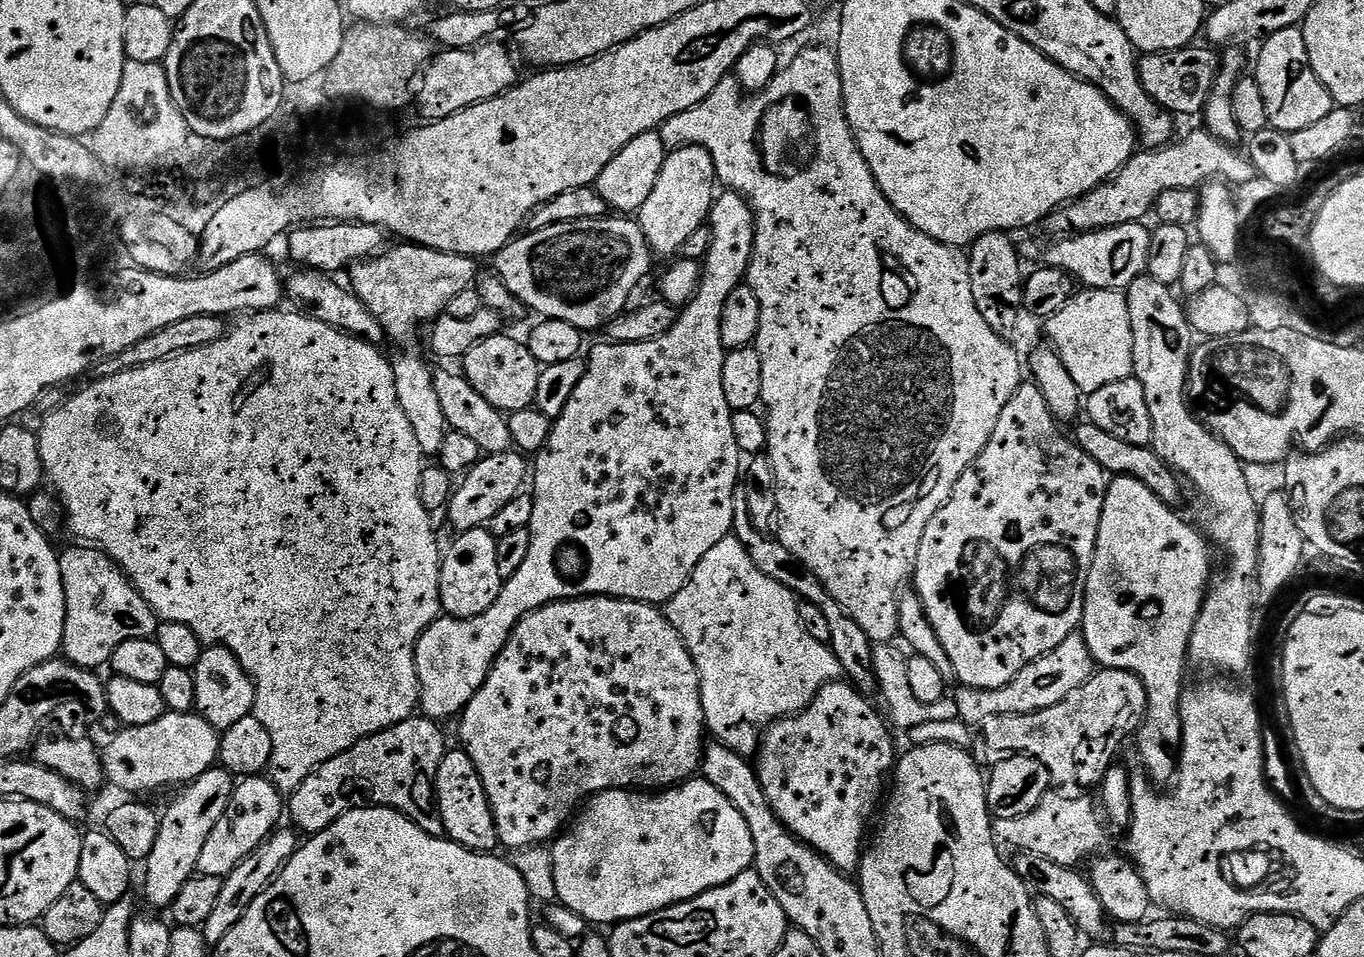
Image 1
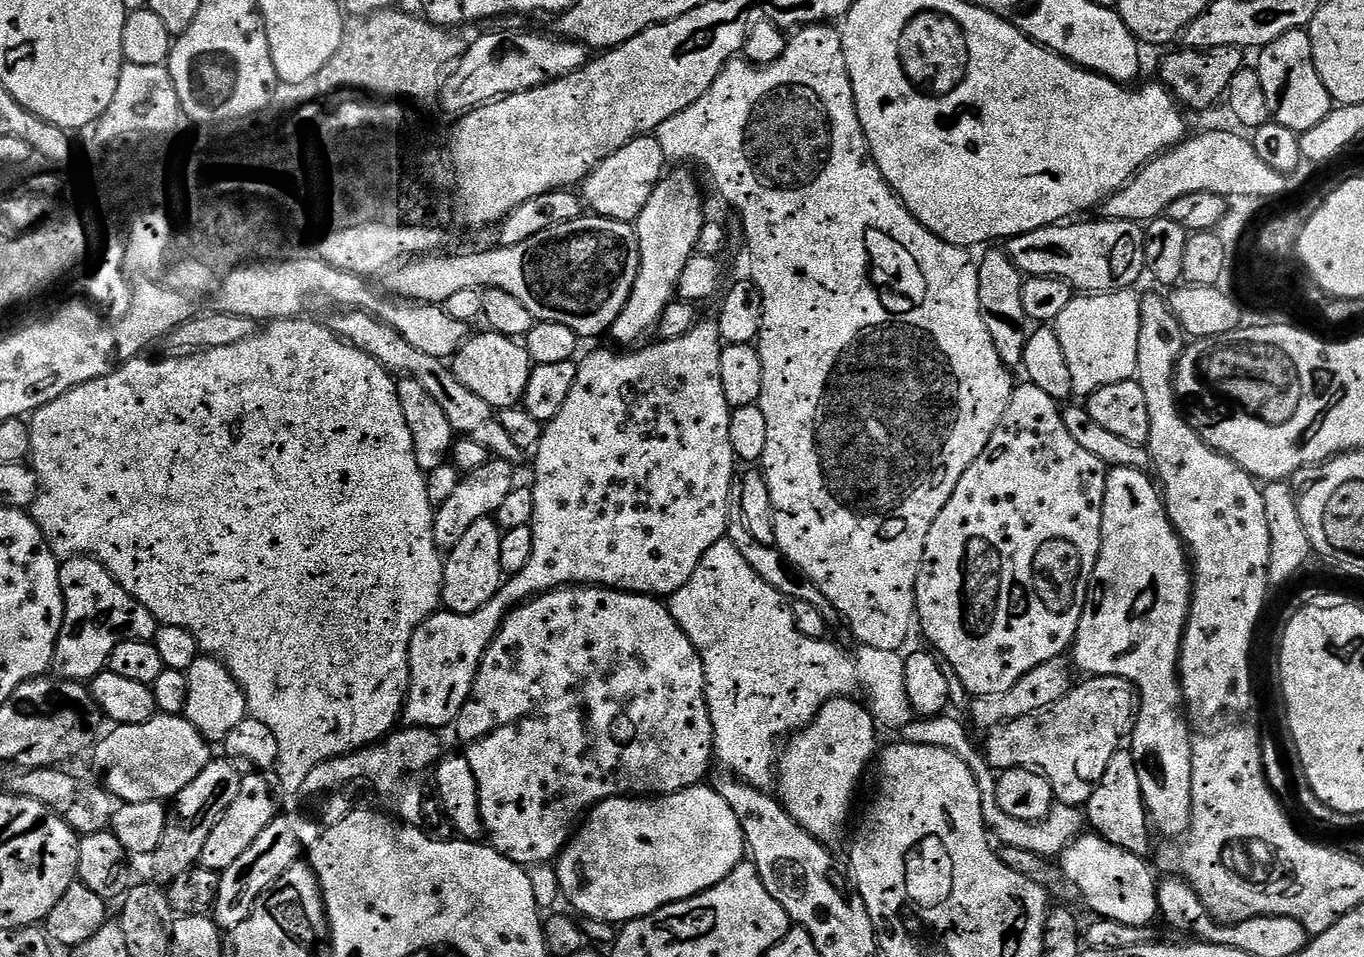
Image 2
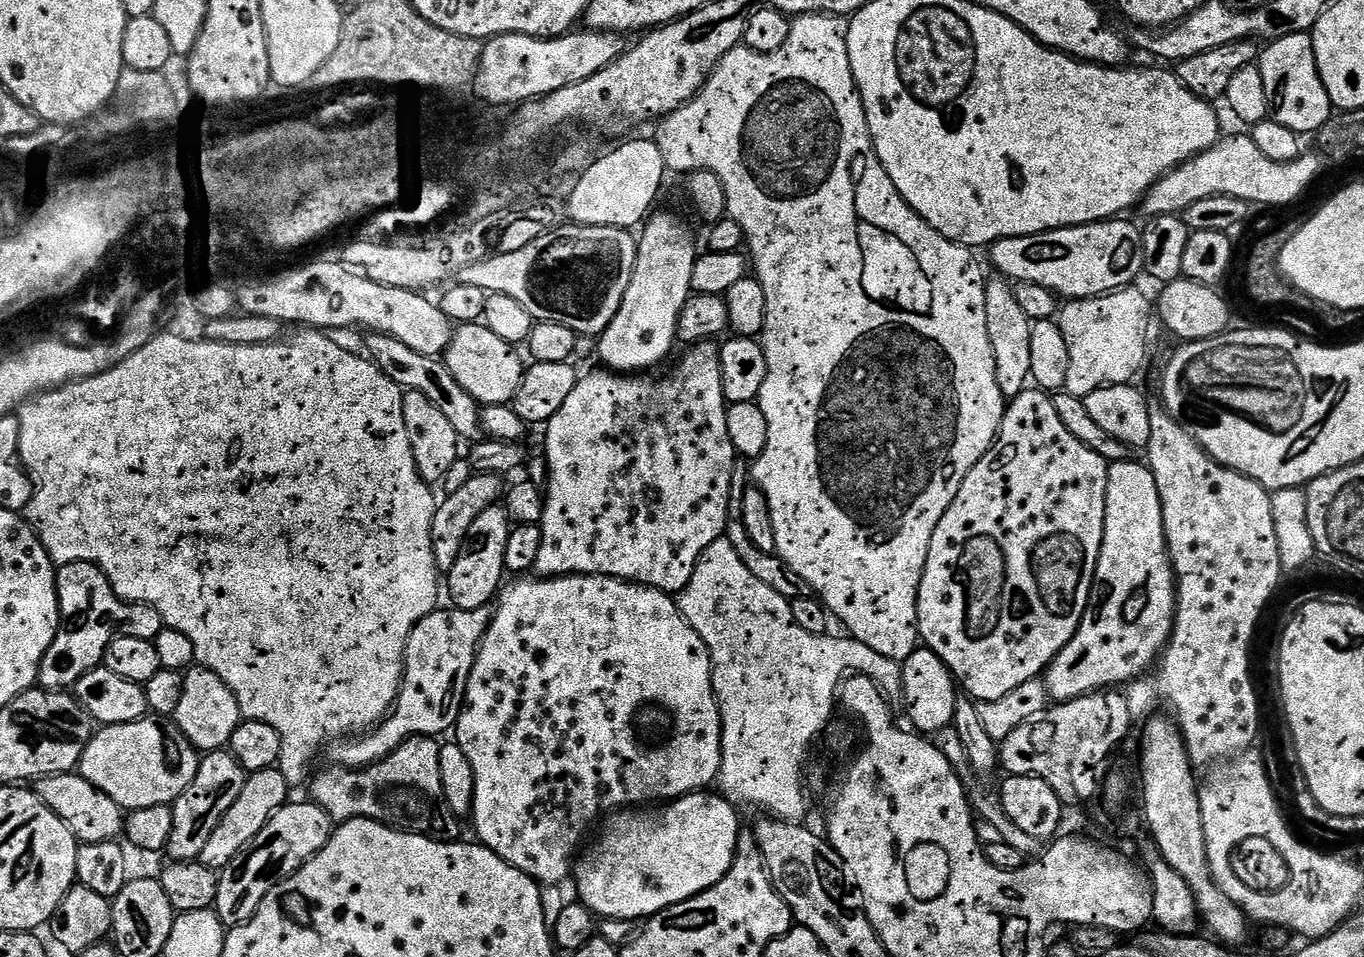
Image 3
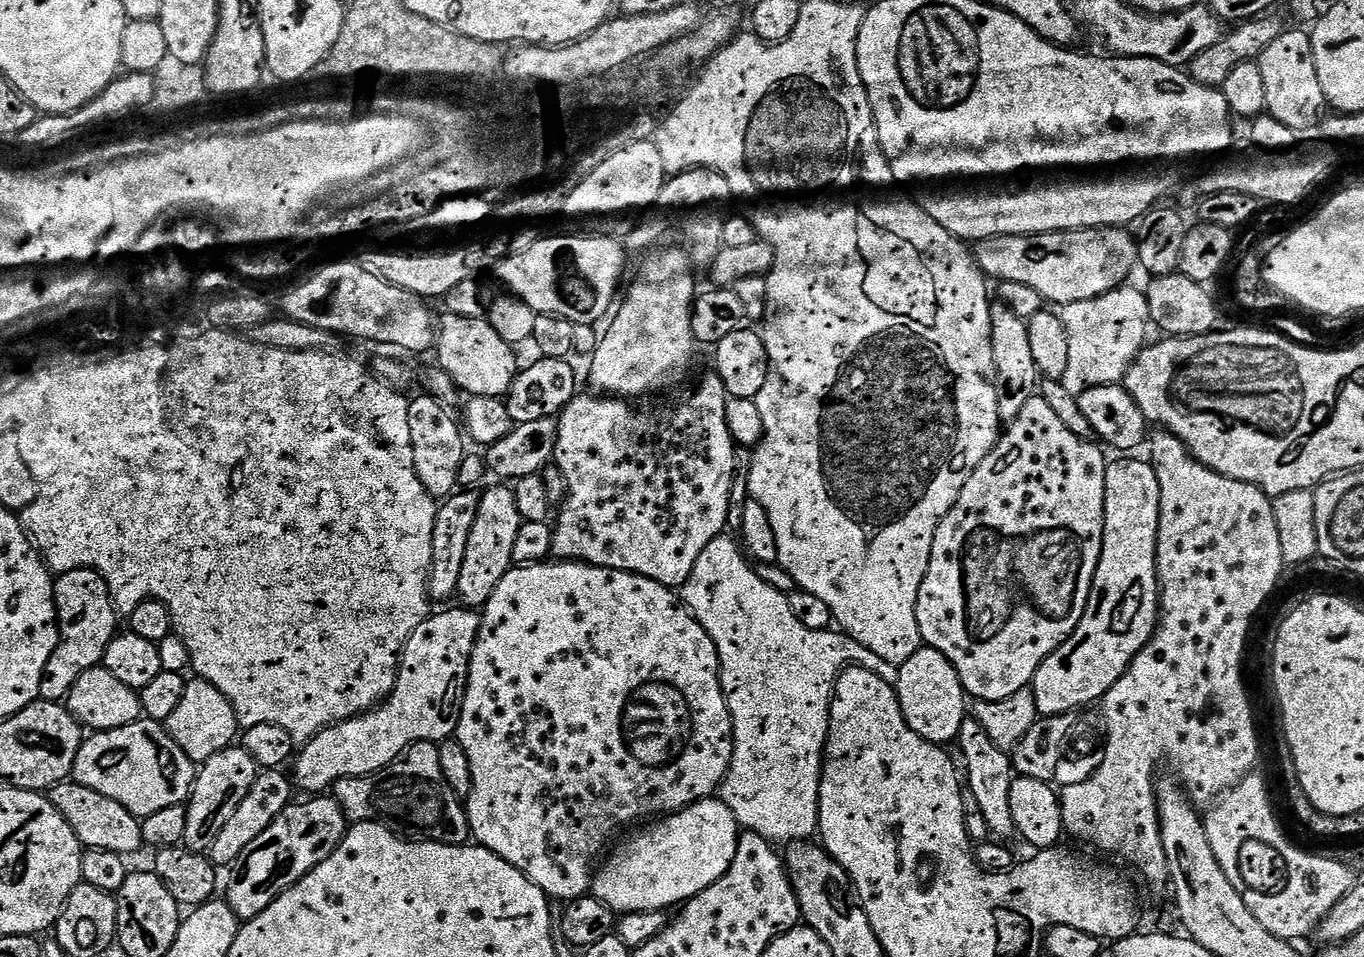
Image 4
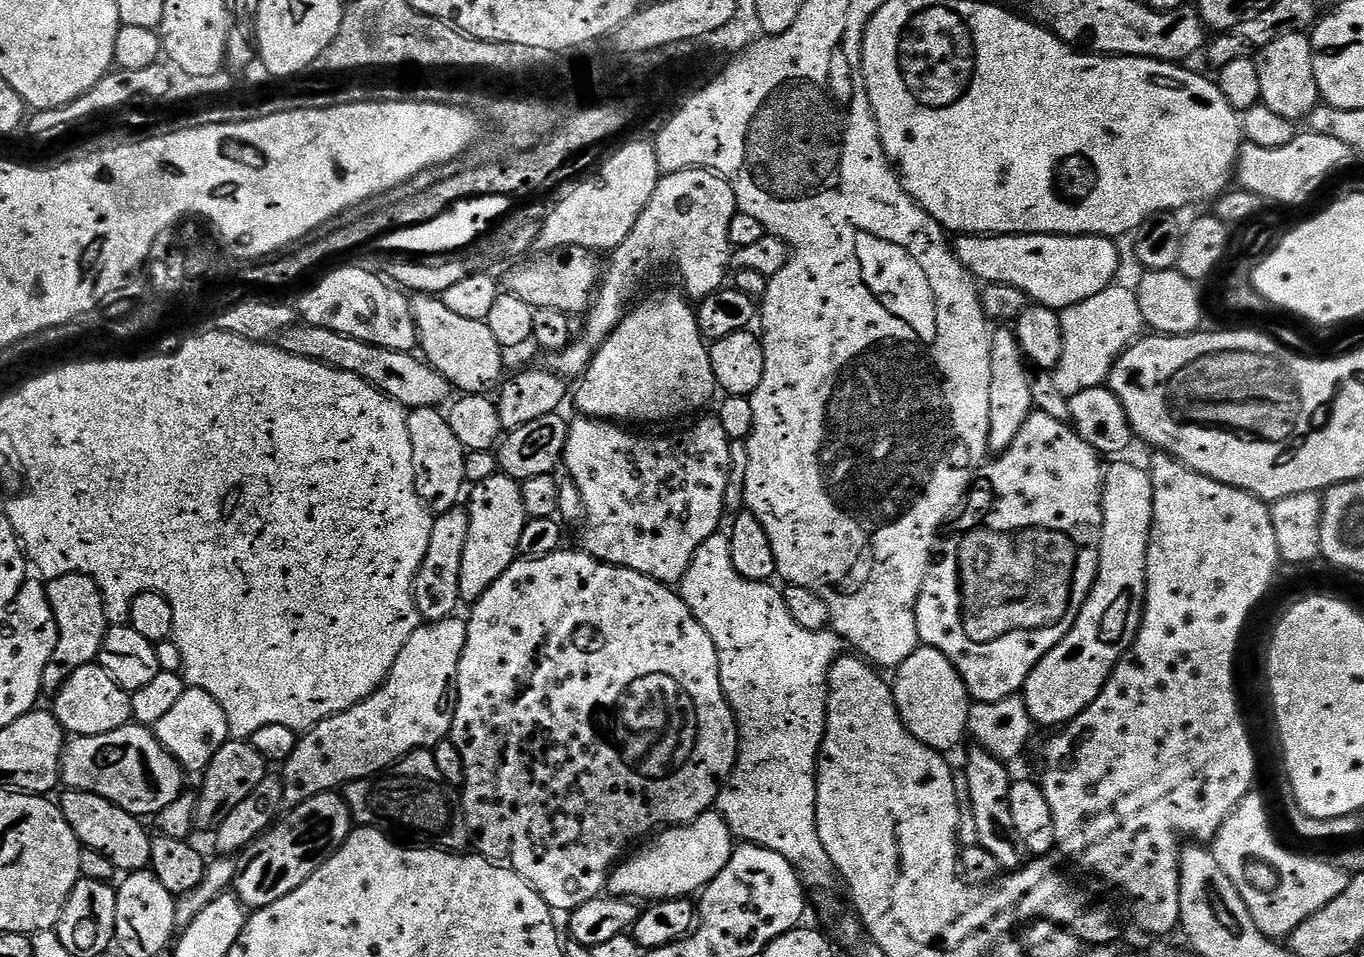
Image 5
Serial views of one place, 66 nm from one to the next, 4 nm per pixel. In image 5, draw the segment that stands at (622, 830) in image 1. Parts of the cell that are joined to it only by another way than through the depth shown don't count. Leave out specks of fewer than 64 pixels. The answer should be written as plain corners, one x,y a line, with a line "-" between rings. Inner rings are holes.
716,810
703,812
688,824
665,827
656,838
649,848
642,849
637,856
629,855
612,869
607,887
611,895
635,898
640,902
691,897
691,892
699,893
707,888
708,883
724,869
734,847
732,831

